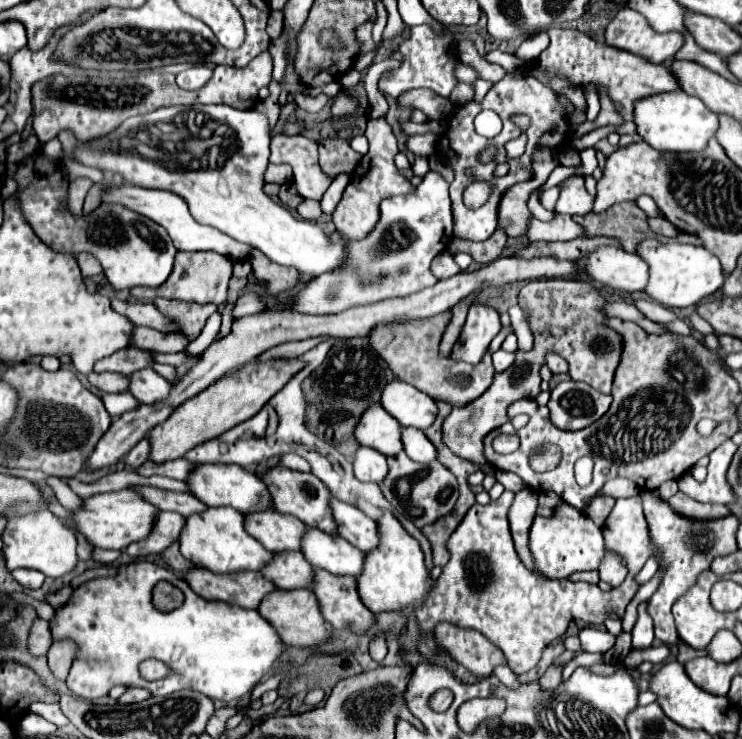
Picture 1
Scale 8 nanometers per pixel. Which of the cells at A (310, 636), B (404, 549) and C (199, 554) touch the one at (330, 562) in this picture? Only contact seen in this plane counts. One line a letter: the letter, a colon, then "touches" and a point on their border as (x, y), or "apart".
A: apart
B: touches (362, 565)
C: apart

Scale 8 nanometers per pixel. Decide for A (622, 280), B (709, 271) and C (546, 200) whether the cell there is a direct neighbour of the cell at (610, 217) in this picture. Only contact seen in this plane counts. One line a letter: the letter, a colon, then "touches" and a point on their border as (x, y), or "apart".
A: touches (625, 249)
B: touches (641, 240)
C: apart

